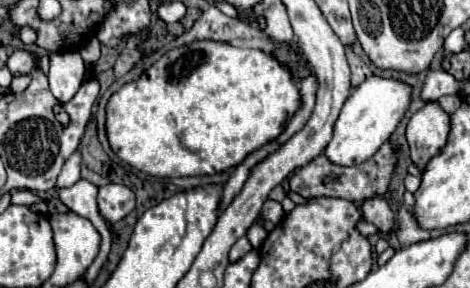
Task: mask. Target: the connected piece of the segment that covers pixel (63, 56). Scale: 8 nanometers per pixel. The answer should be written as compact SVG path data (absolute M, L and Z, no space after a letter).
M79 52L49 54L49 88L61 102L71 100L85 76L85 62Z

